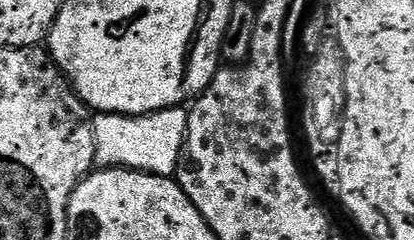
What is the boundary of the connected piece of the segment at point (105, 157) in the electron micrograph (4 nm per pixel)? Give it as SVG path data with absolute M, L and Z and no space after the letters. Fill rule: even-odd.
M183 106L167 107L152 115L97 114L92 120L97 168L126 167L130 171L148 171L151 175L175 176L180 150L188 135L188 111Z

